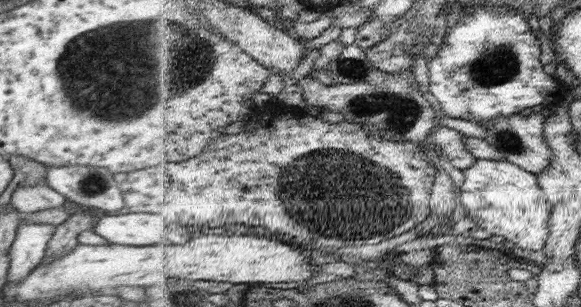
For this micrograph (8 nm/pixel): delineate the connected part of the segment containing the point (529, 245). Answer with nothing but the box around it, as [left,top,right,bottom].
[462,159,553,251]

